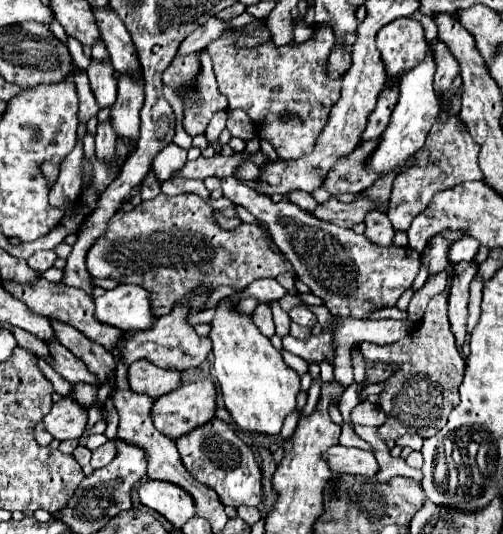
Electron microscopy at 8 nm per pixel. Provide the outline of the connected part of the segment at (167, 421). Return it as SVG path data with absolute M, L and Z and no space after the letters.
M198 380L192 384L182 384L178 390L158 398L158 402L154 402L154 410L152 410L152 418L154 418L154 426L170 436L172 440L178 438L178 434L186 434L186 430L194 430L196 426L206 424L208 420L214 418L216 414L216 386L212 380Z

